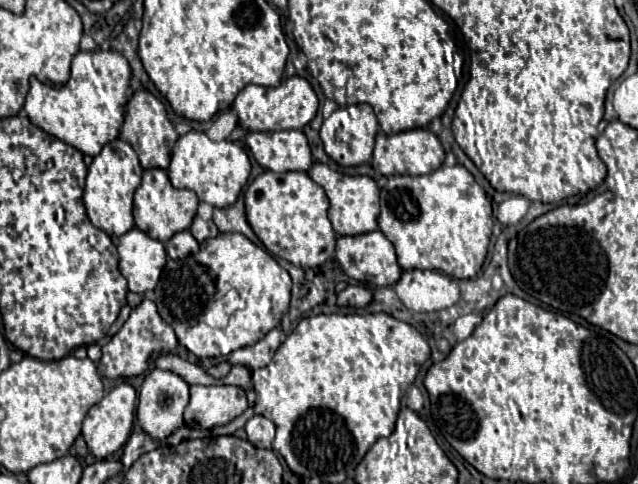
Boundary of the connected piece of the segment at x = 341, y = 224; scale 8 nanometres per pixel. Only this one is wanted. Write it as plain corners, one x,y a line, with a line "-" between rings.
313,164
309,170
313,182
317,182
325,194
329,196
329,220
333,224
335,234
339,236
359,236
377,230
377,214
379,214
379,188
373,178
369,176
347,176
341,172
331,170
325,164

